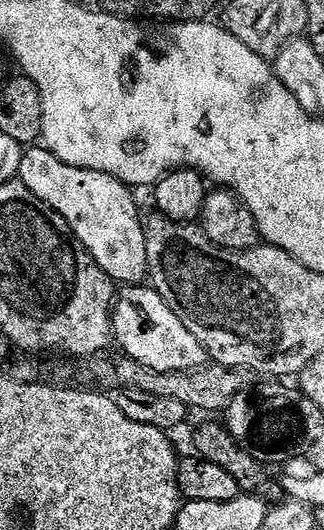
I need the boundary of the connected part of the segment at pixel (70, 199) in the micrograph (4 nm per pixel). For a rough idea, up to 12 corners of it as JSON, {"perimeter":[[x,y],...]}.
{"perimeter":[[25,152],[19,174],[118,283],[148,273],[131,188]]}

